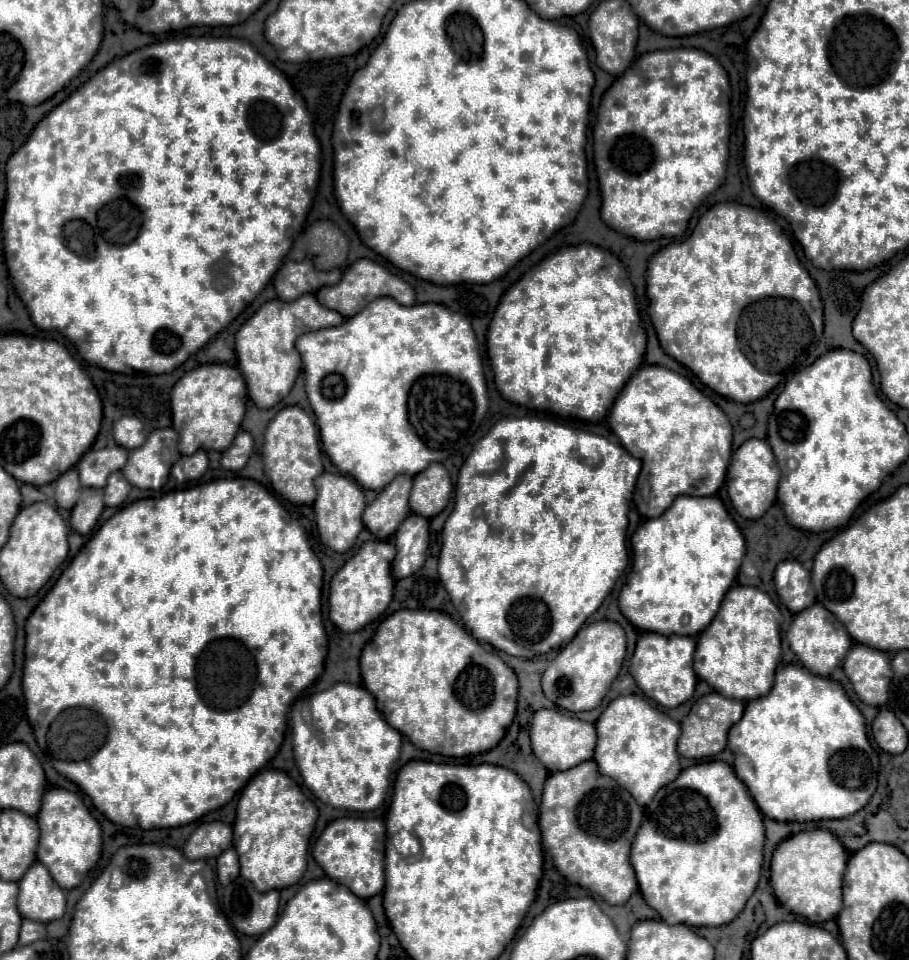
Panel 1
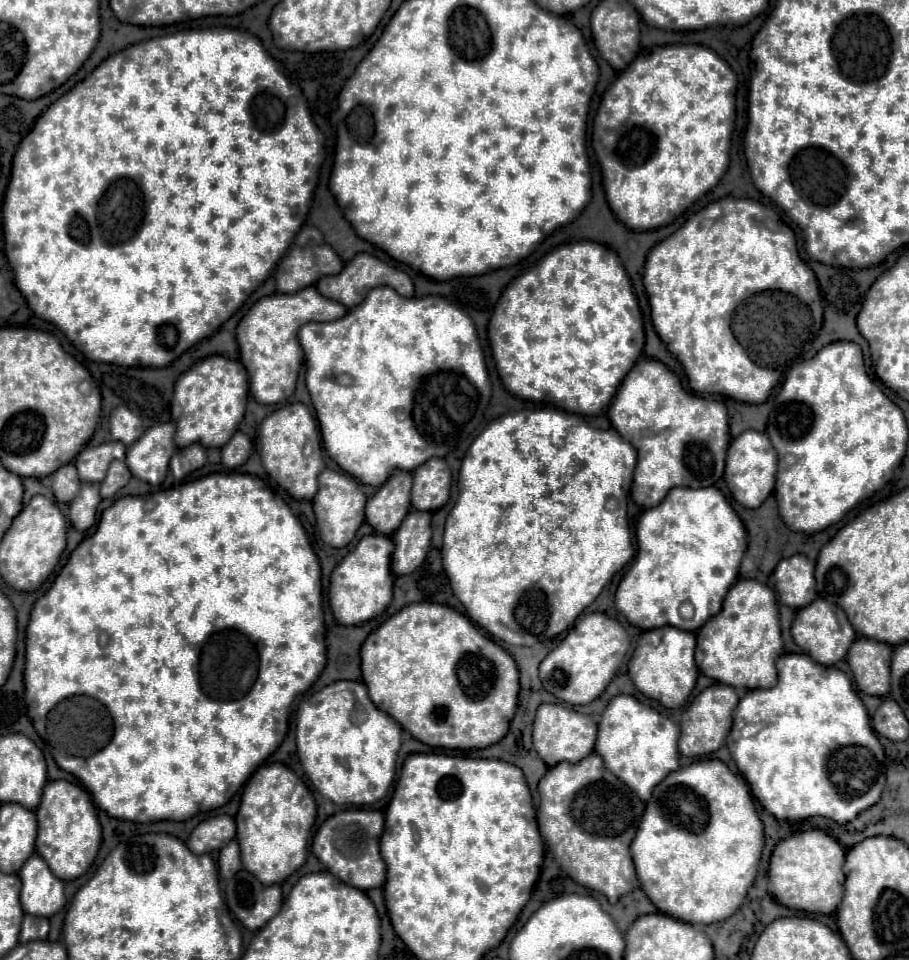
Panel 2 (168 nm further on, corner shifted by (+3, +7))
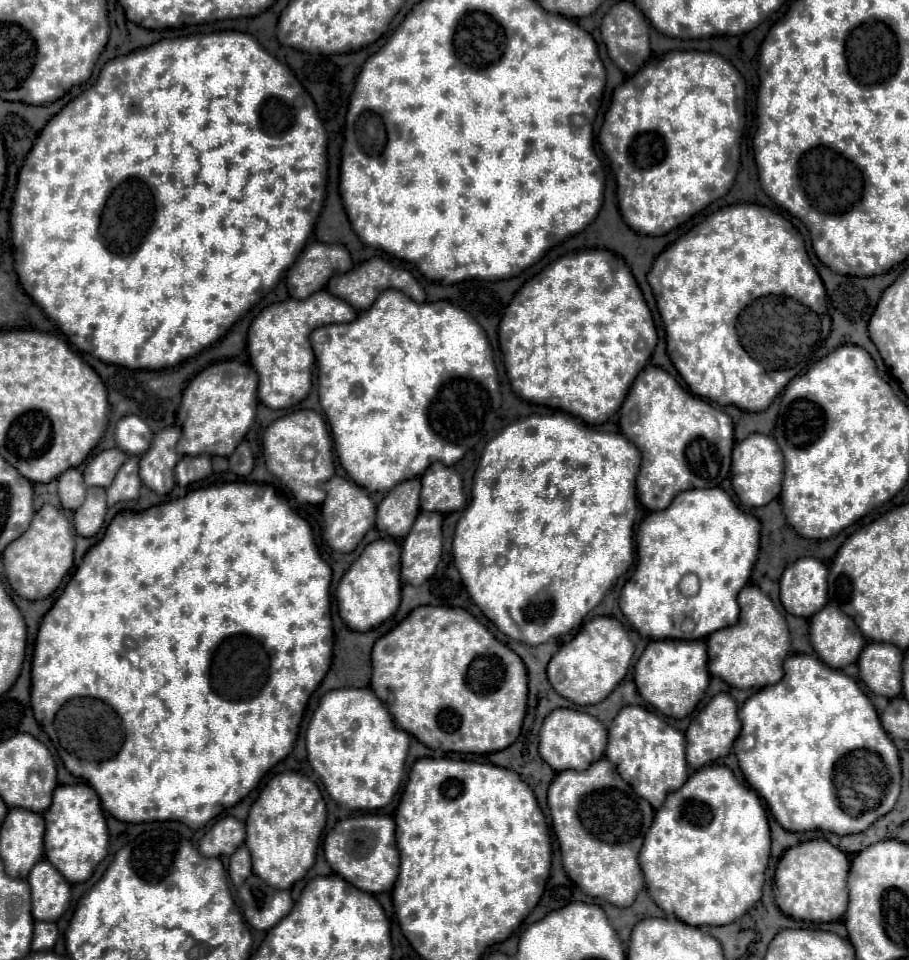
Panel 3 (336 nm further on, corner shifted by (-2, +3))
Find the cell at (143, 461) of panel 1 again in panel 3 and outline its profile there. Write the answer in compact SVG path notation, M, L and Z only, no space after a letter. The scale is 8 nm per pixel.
M166 427L154 435L150 449L140 457L140 479L148 489L158 495L166 495L174 485L178 439L180 427Z

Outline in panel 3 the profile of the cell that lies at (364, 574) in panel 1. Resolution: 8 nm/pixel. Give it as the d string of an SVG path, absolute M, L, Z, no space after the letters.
M376 539L364 547L362 555L350 565L336 587L336 601L342 621L354 631L370 631L390 619L400 605L400 577L398 577L400 545L394 539Z

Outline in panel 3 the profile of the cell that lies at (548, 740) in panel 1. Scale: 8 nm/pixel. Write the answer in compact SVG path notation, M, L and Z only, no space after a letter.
M554 709L542 723L538 751L554 771L586 771L594 761L604 757L606 737L608 731L596 717L576 709Z

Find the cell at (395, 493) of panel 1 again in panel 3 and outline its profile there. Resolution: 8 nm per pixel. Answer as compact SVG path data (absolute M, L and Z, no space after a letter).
M420 479L398 483L376 509L376 529L392 539L404 539L418 515Z

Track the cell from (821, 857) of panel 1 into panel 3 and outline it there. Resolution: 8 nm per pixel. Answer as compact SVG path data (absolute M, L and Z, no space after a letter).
M814 839L790 847L775 866L773 893L780 911L800 921L830 923L842 919L848 907L848 869L848 855L828 841Z

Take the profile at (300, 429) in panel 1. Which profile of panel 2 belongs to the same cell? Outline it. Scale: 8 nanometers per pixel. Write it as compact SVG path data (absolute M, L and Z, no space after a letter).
M303 403L285 405L263 419L261 429L261 461L269 477L273 477L295 499L311 501L317 493L317 477L325 469L321 457L321 433L311 411Z

